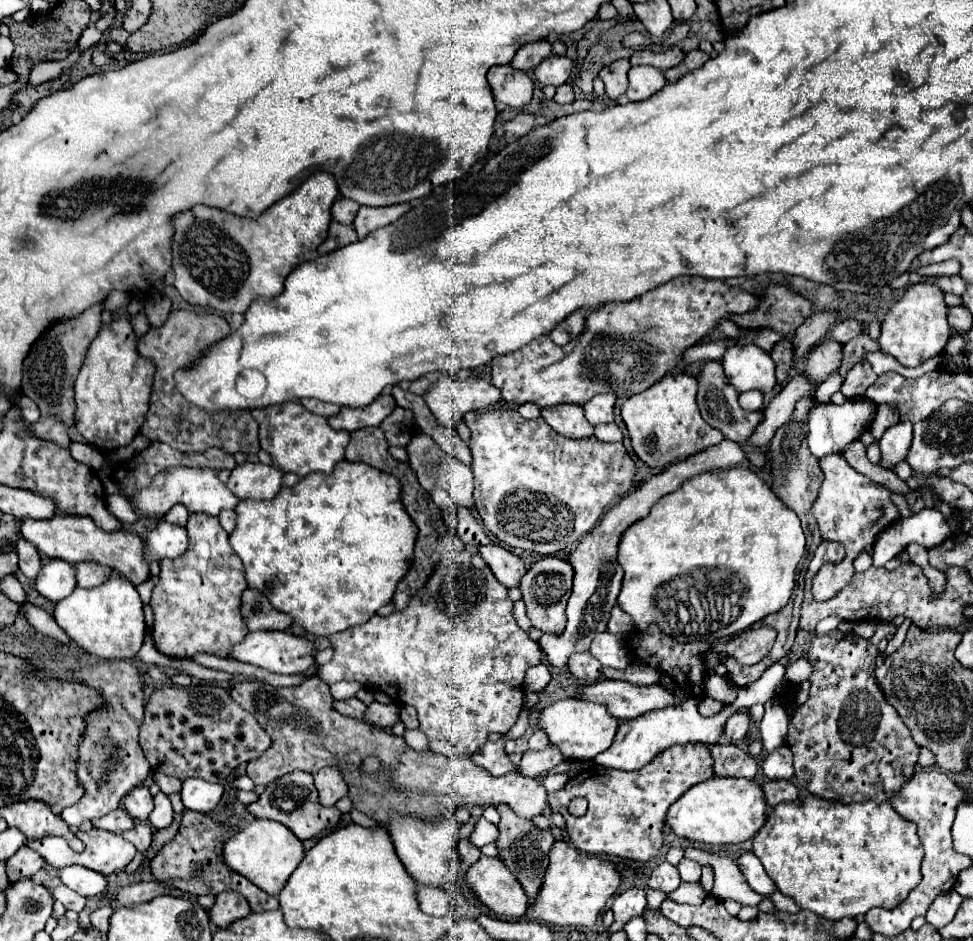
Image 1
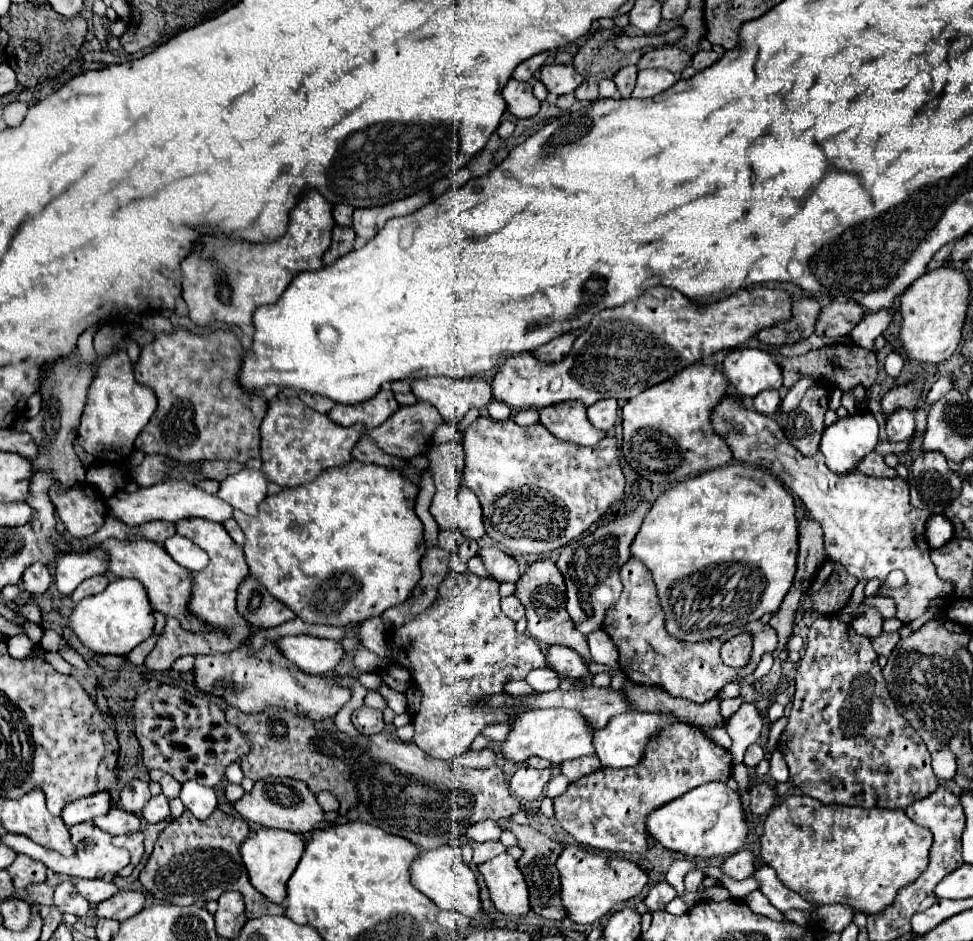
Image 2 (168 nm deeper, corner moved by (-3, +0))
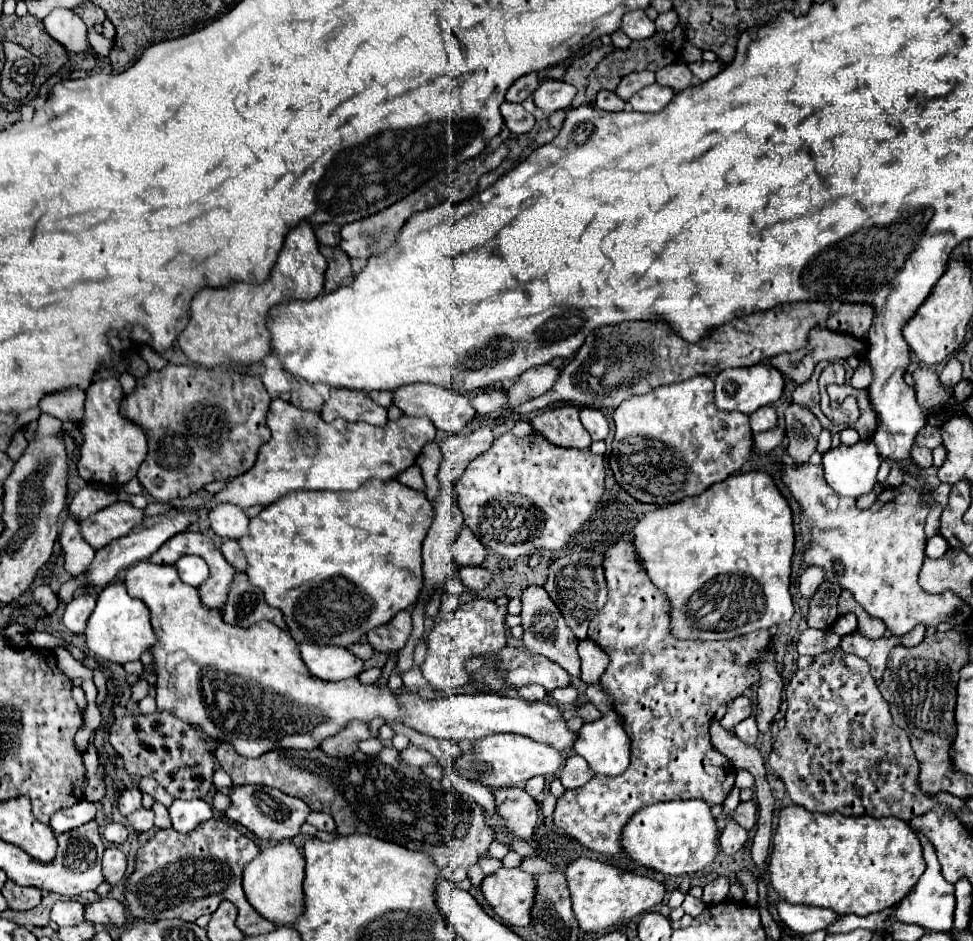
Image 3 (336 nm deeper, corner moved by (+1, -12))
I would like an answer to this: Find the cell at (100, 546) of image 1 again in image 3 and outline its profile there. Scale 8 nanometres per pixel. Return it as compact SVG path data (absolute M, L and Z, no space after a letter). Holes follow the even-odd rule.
M147 560L143 562L137 562L133 564L129 570L127 570L127 590L133 598L139 598L147 604L147 608L151 610L151 624L153 624L153 630L155 634L159 636L159 644L155 644L151 648L151 656L153 656L153 664L155 664L155 674L157 674L157 684L155 684L155 702L157 702L157 710L165 710L165 712L171 712L173 716L179 716L183 722L195 726L195 728L201 728L207 736L219 740L219 742L227 742L235 748L235 752L239 752L241 756L245 758L259 758L261 754L269 752L269 750L275 750L275 748L303 748L303 750L315 750L321 740L333 736L335 732L341 732L351 720L363 720L365 724L369 724L373 718L383 718L387 724L391 722L401 722L421 734L427 734L427 736L435 736L435 738L445 738L445 740L477 740L477 738L485 738L485 736L491 736L491 734L497 734L497 732L511 732L511 734L521 734L521 736L527 736L535 742L543 742L543 744L551 744L553 748L559 748L561 752L571 752L573 750L573 744L577 740L577 732L571 732L567 730L565 726L565 720L561 718L561 708L557 708L555 704L549 704L549 702L527 702L523 698L515 698L515 696L501 696L501 694L495 694L495 692L473 692L473 694L457 694L457 696L449 696L449 698L439 698L439 700L427 700L423 698L419 692L409 692L407 688L399 688L397 692L393 692L389 686L381 686L381 684L363 684L359 682L359 678L347 678L347 680L339 680L339 682L327 682L327 680L319 680L315 676L311 676L311 672L307 672L307 666L303 664L301 656L299 656L299 648L297 648L297 642L291 640L291 634L277 628L275 624L271 622L259 622L251 628L239 628L239 626L231 626L223 620L223 614L221 610L213 610L213 608L207 608L201 598L199 598L199 590L189 586L189 584L183 584L183 580L179 580L179 574L175 572L175 566L157 566L157 564L151 564ZM177 582L177 586L175 586ZM175 654L181 654L185 656L183 660L177 660Z

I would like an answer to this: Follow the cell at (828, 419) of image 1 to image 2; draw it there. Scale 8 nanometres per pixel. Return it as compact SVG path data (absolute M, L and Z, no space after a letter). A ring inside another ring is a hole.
M859 410L853 416L839 418L823 430L819 450L827 466L837 472L849 472L857 462L873 452L879 436L879 424L869 410Z

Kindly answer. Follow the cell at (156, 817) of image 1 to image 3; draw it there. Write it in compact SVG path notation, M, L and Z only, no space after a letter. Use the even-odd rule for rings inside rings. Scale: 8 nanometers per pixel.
M141 808L139 812L133 812L131 816L127 816L127 824L135 830L135 832L147 832L153 828L153 812Z

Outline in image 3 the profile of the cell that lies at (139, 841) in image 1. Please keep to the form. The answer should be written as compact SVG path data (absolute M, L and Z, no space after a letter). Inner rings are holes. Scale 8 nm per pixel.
M115 846L107 848L105 854L103 854L103 876L105 876L105 882L115 886L125 876L125 868L127 868L125 854L119 848L115 848Z

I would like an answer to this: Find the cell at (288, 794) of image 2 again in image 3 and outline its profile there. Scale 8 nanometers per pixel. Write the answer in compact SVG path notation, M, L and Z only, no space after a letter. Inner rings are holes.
M233 786L229 792L229 808L225 816L237 824L243 824L257 838L263 840L287 840L299 834L301 824L309 814L309 806L299 800L283 794L281 790L273 790L269 786Z

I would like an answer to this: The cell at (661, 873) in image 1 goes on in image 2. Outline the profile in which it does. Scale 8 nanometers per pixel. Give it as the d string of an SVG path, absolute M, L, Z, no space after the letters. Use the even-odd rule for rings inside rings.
M661 880L655 886L651 886L645 902L649 906L649 912L657 912L657 910L663 910L663 906L675 896L677 896L677 890L667 880Z

